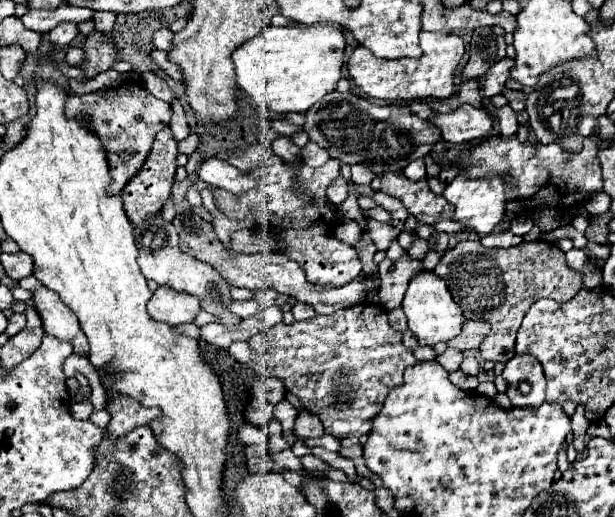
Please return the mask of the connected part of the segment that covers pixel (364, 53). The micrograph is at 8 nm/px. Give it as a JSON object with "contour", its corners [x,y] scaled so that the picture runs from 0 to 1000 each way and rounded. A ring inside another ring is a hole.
{"contour":[[[683,62],[683,112],[628,116],[611,112],[595,89],[579,89],[566,116],[566,139],[579,166],[598,186],[621,193],[693,193],[693,190],[728,190],[738,178],[738,135],[754,104],[754,81],[738,62]]]}

